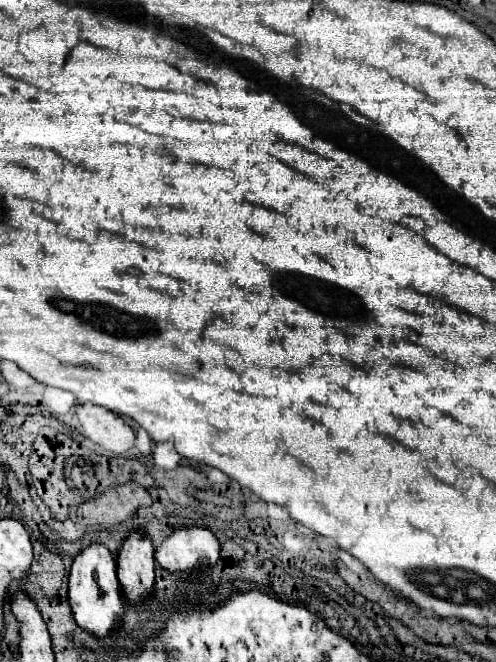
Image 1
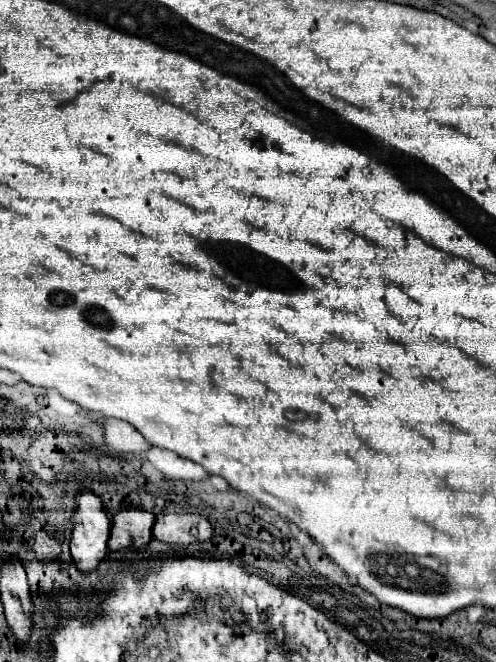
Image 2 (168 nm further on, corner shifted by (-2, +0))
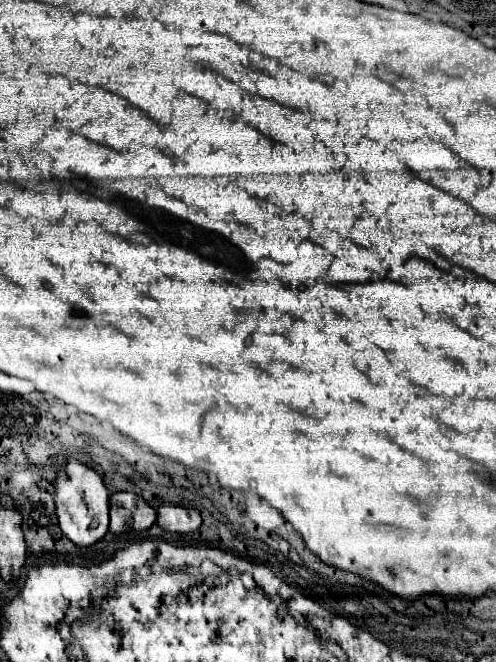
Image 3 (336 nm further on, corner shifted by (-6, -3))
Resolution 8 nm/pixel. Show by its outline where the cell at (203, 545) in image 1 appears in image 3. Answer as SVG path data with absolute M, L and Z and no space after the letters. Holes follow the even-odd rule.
M161 503L157 507L157 525L173 533L191 533L201 527L201 515L191 507L177 507Z

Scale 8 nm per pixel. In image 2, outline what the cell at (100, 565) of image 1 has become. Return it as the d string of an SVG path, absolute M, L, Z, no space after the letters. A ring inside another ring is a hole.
M91 490L81 492L77 496L77 508L71 520L73 562L81 574L91 574L107 556L107 542L111 534L111 524L103 512L99 496L95 496Z

